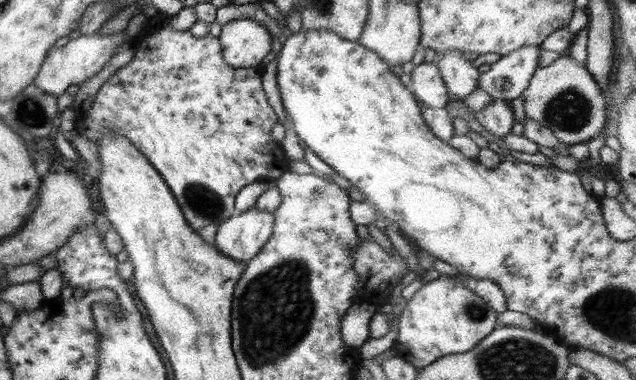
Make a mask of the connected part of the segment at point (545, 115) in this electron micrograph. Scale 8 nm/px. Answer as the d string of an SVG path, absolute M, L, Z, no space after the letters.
M562 54L548 67L538 68L522 93L524 112L529 120L543 125L552 135L567 147L602 135L606 119L606 101L601 88L594 81L585 65Z

